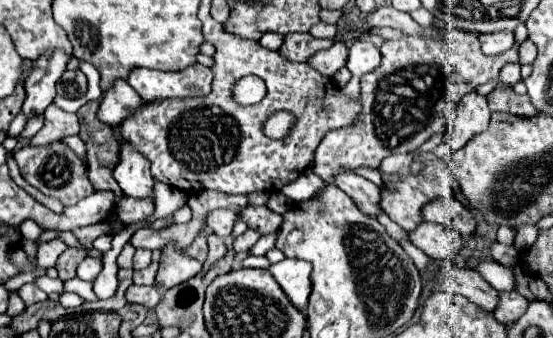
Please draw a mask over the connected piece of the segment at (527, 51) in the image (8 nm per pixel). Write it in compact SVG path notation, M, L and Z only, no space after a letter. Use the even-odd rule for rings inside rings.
M529 38L519 46L519 56L521 56L521 64L533 64L533 60L535 60L535 44Z

